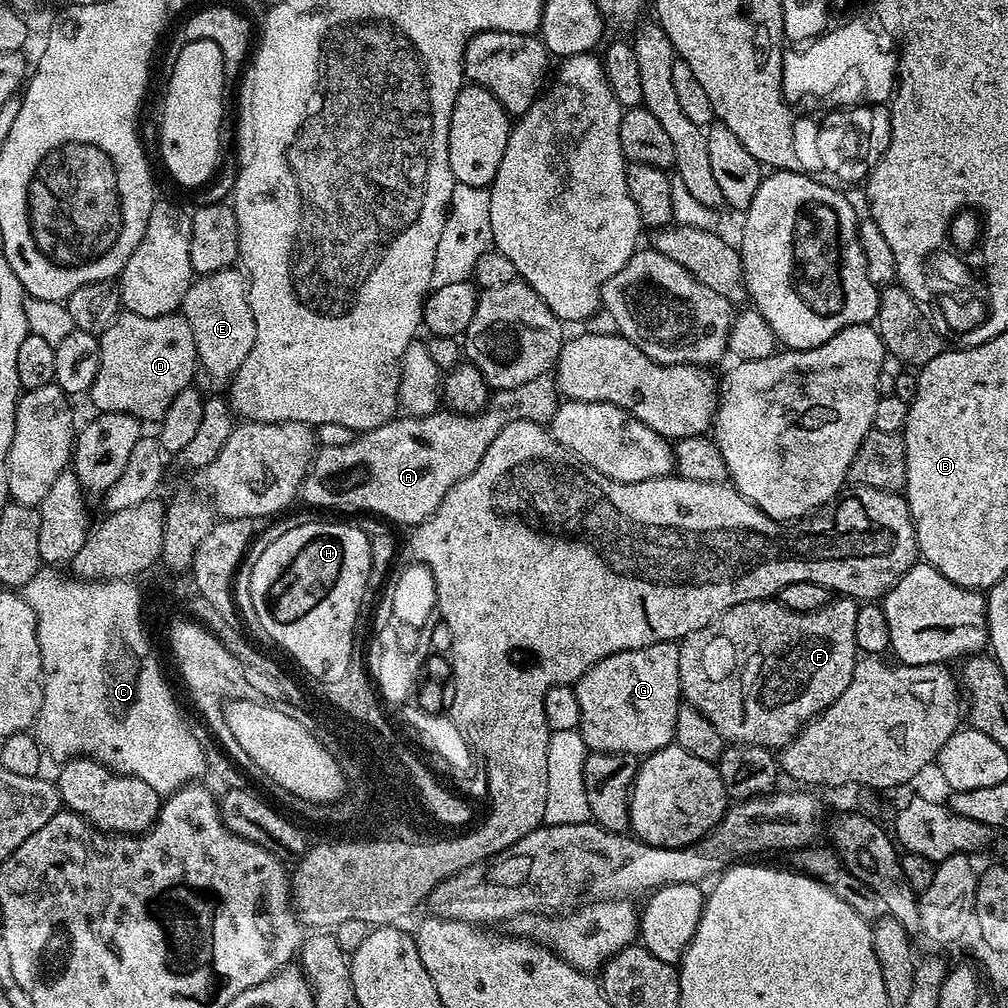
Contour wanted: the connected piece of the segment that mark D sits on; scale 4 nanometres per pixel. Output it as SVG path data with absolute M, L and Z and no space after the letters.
M124 310L106 331L100 333L98 339L98 378L94 378L90 393L97 413L117 412L130 414L141 422L158 422L177 394L196 379L198 361L194 330L190 330L183 315L146 318Z

